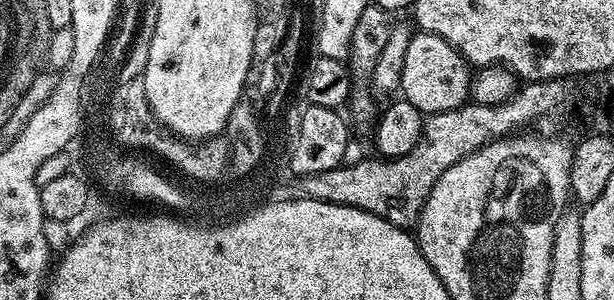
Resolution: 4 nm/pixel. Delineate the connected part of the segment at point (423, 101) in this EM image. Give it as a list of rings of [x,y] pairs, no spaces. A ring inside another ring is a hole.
[[[414,32],[403,59],[399,93],[404,100],[411,102],[422,115],[451,111],[470,100],[470,84],[471,66],[455,46],[434,33]]]

